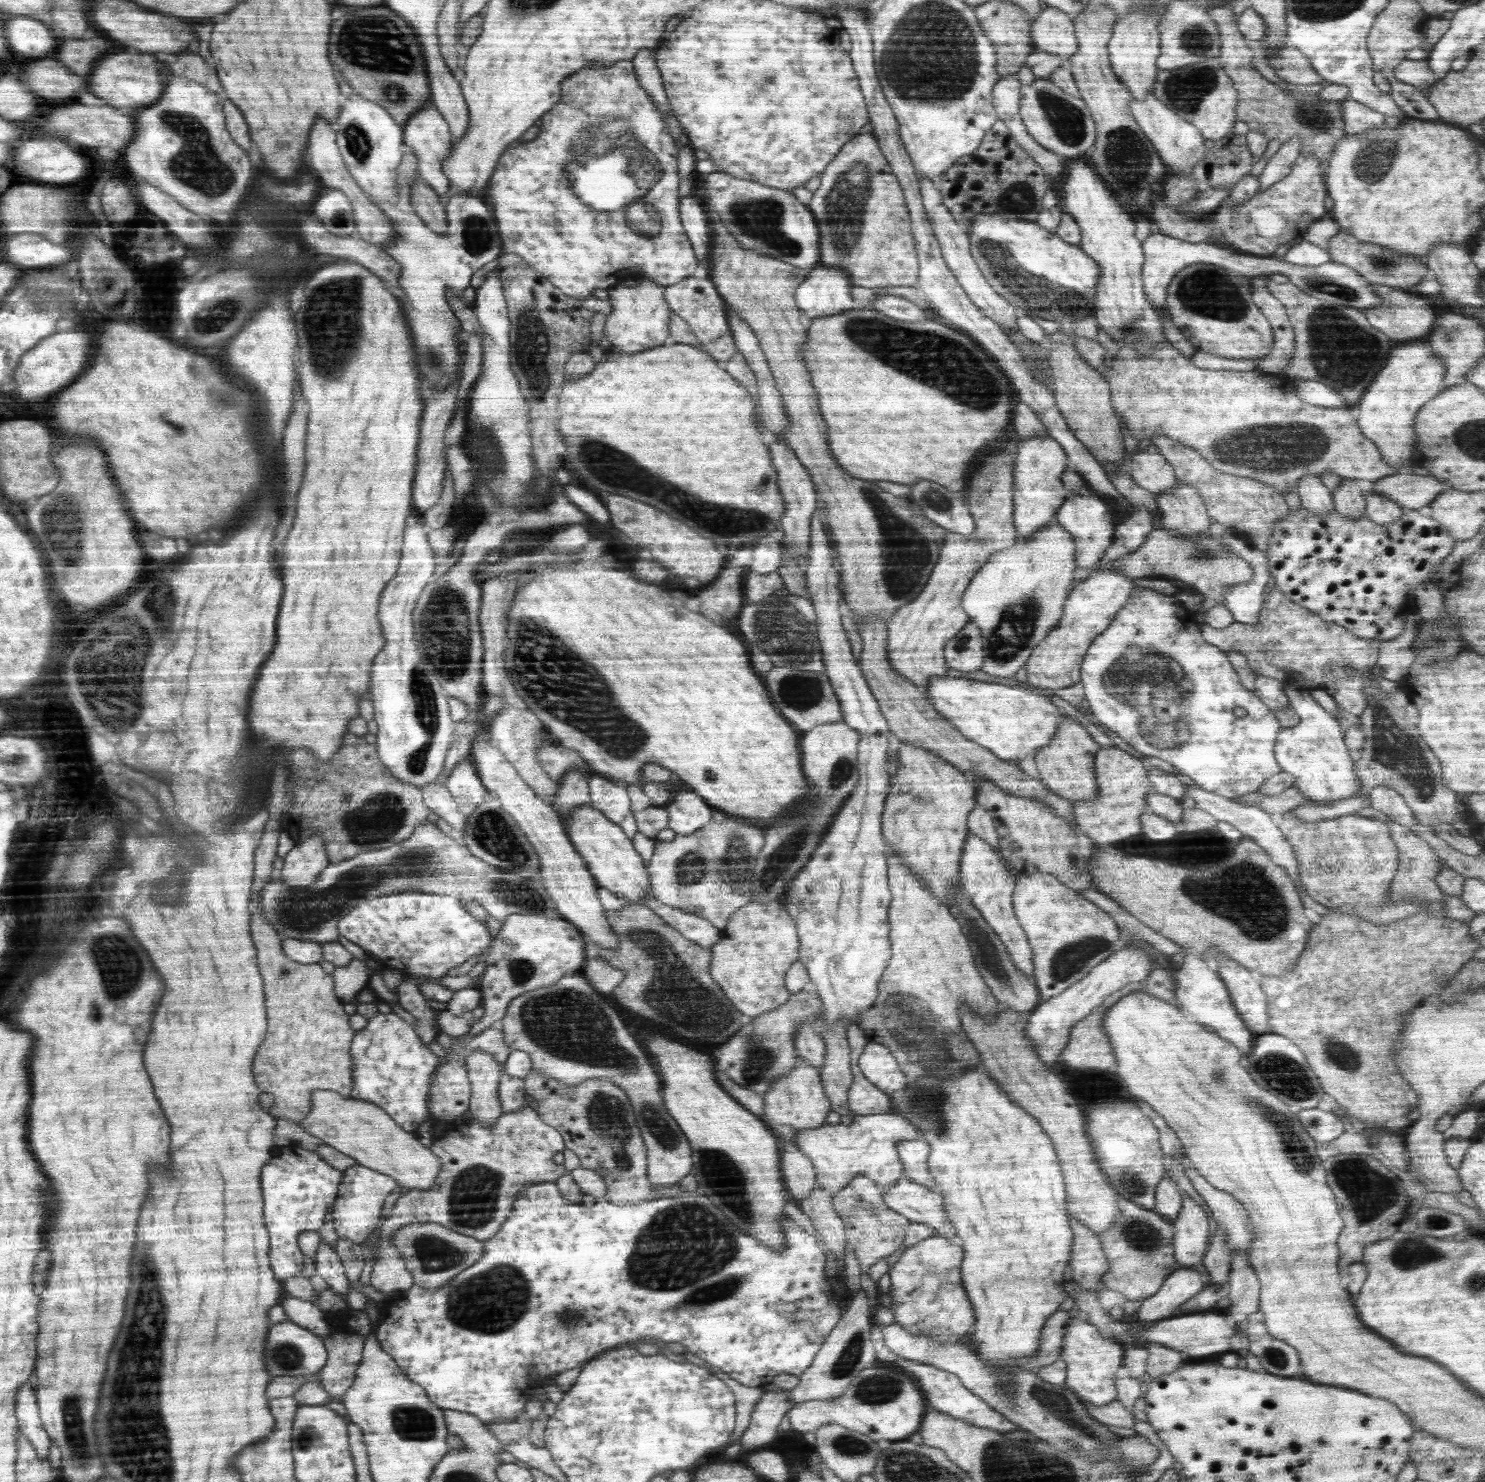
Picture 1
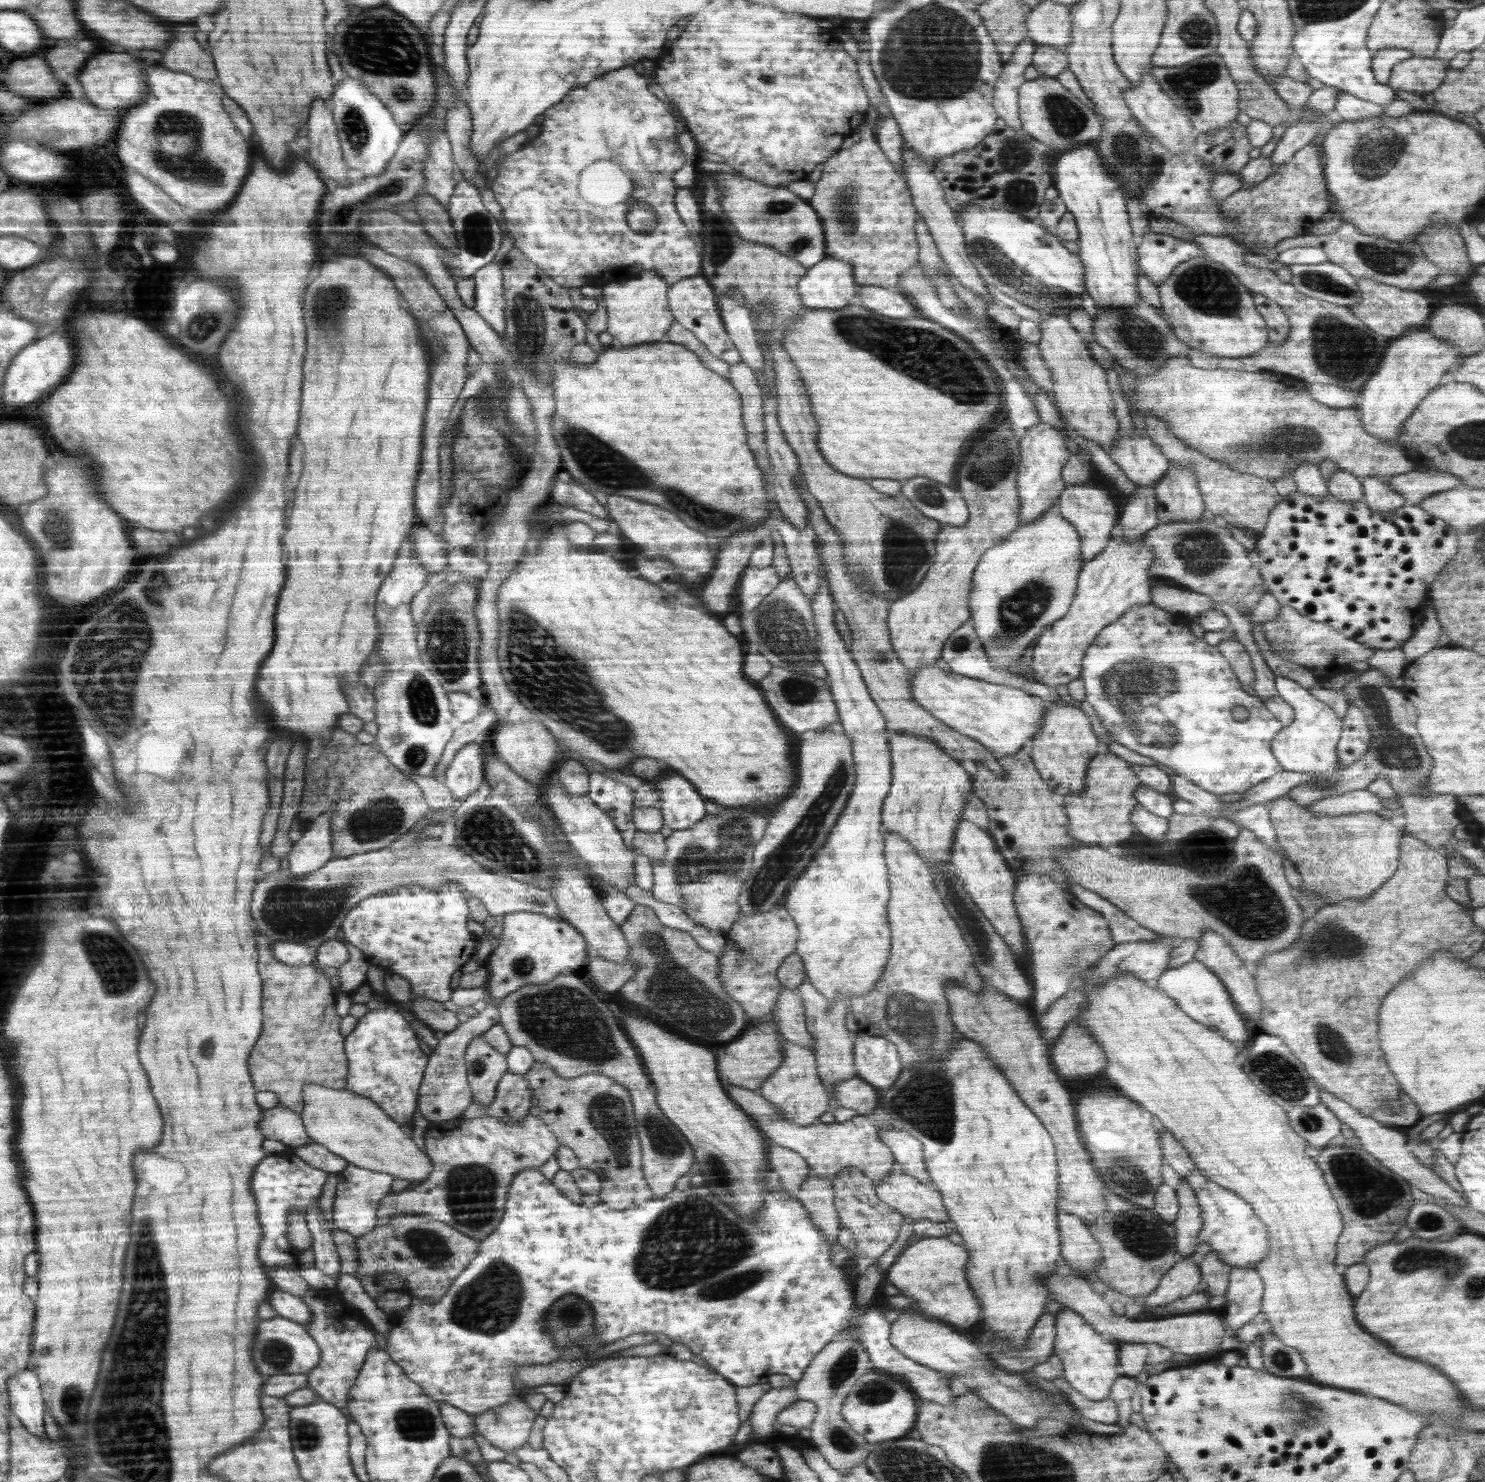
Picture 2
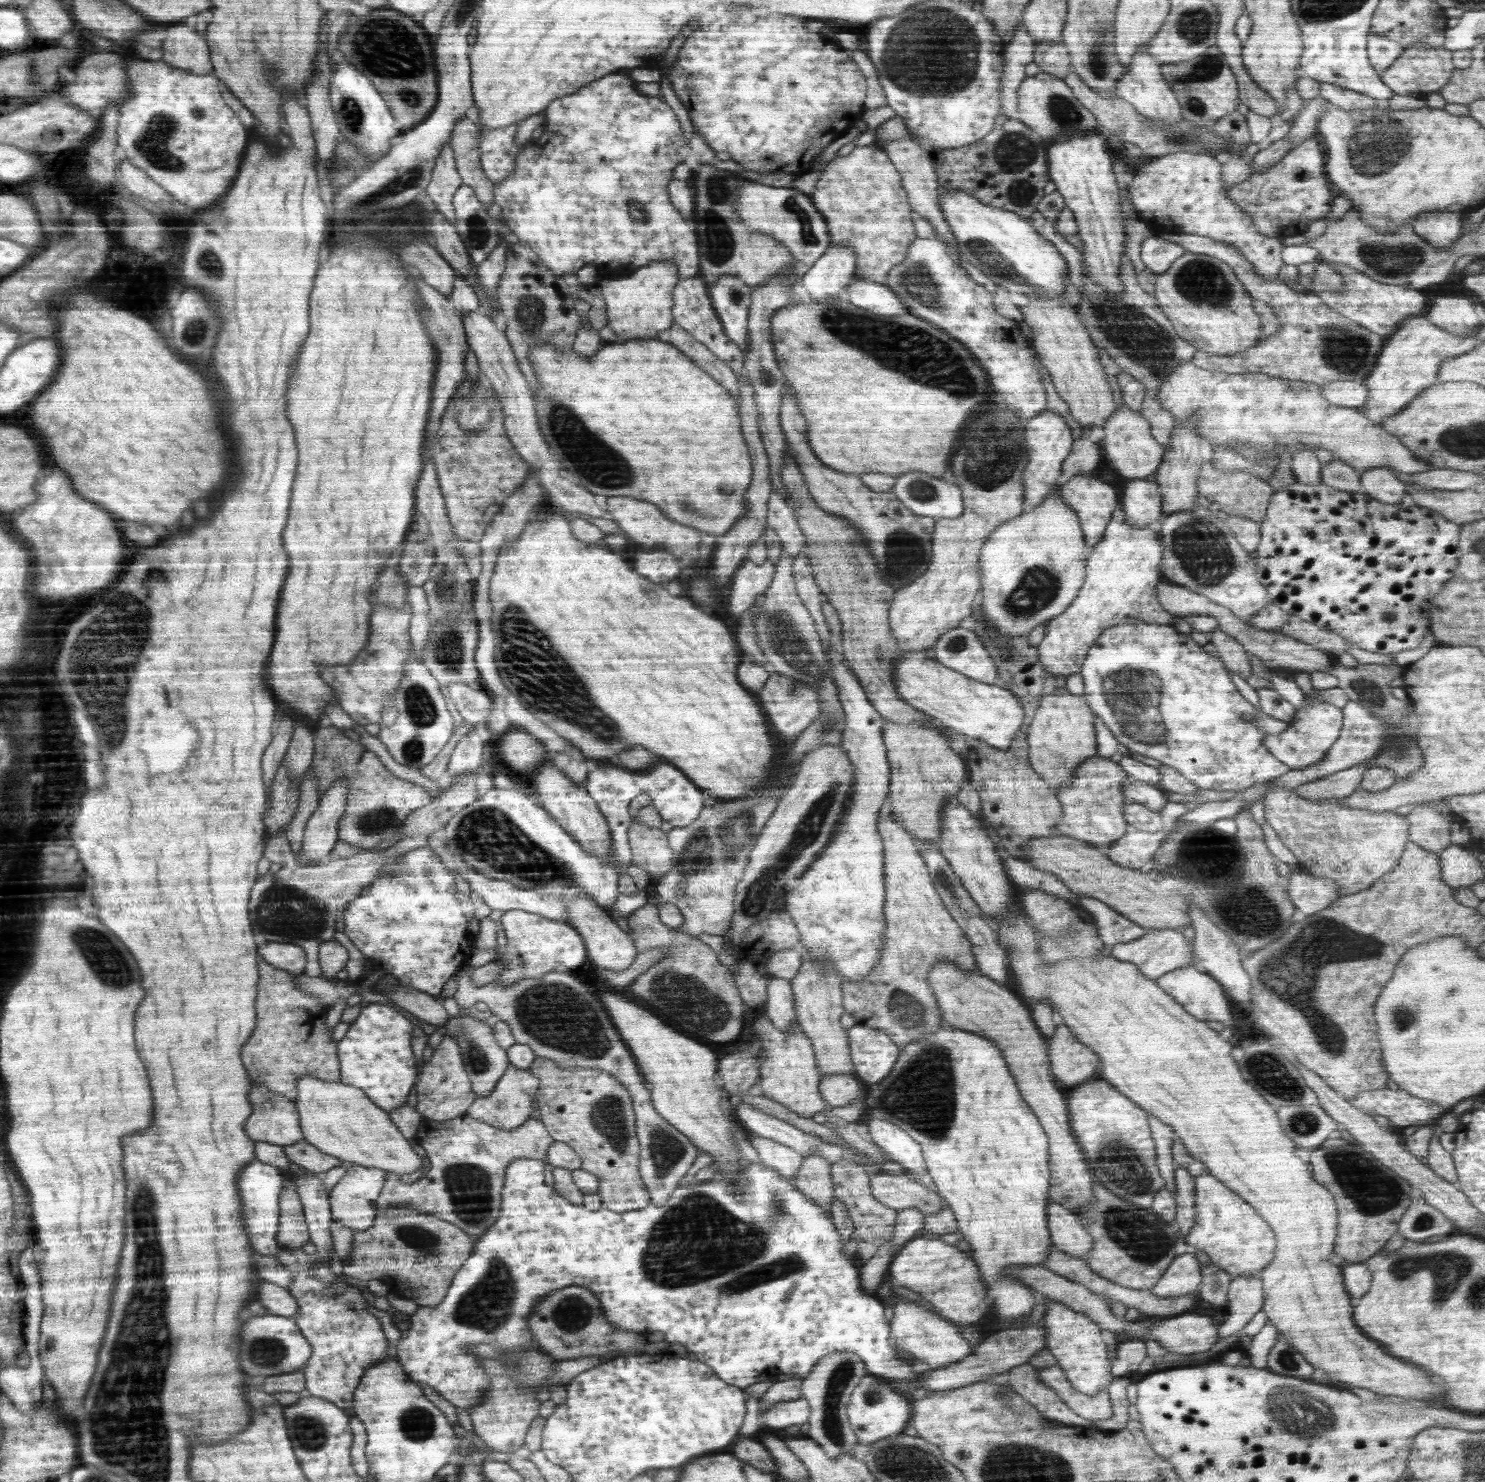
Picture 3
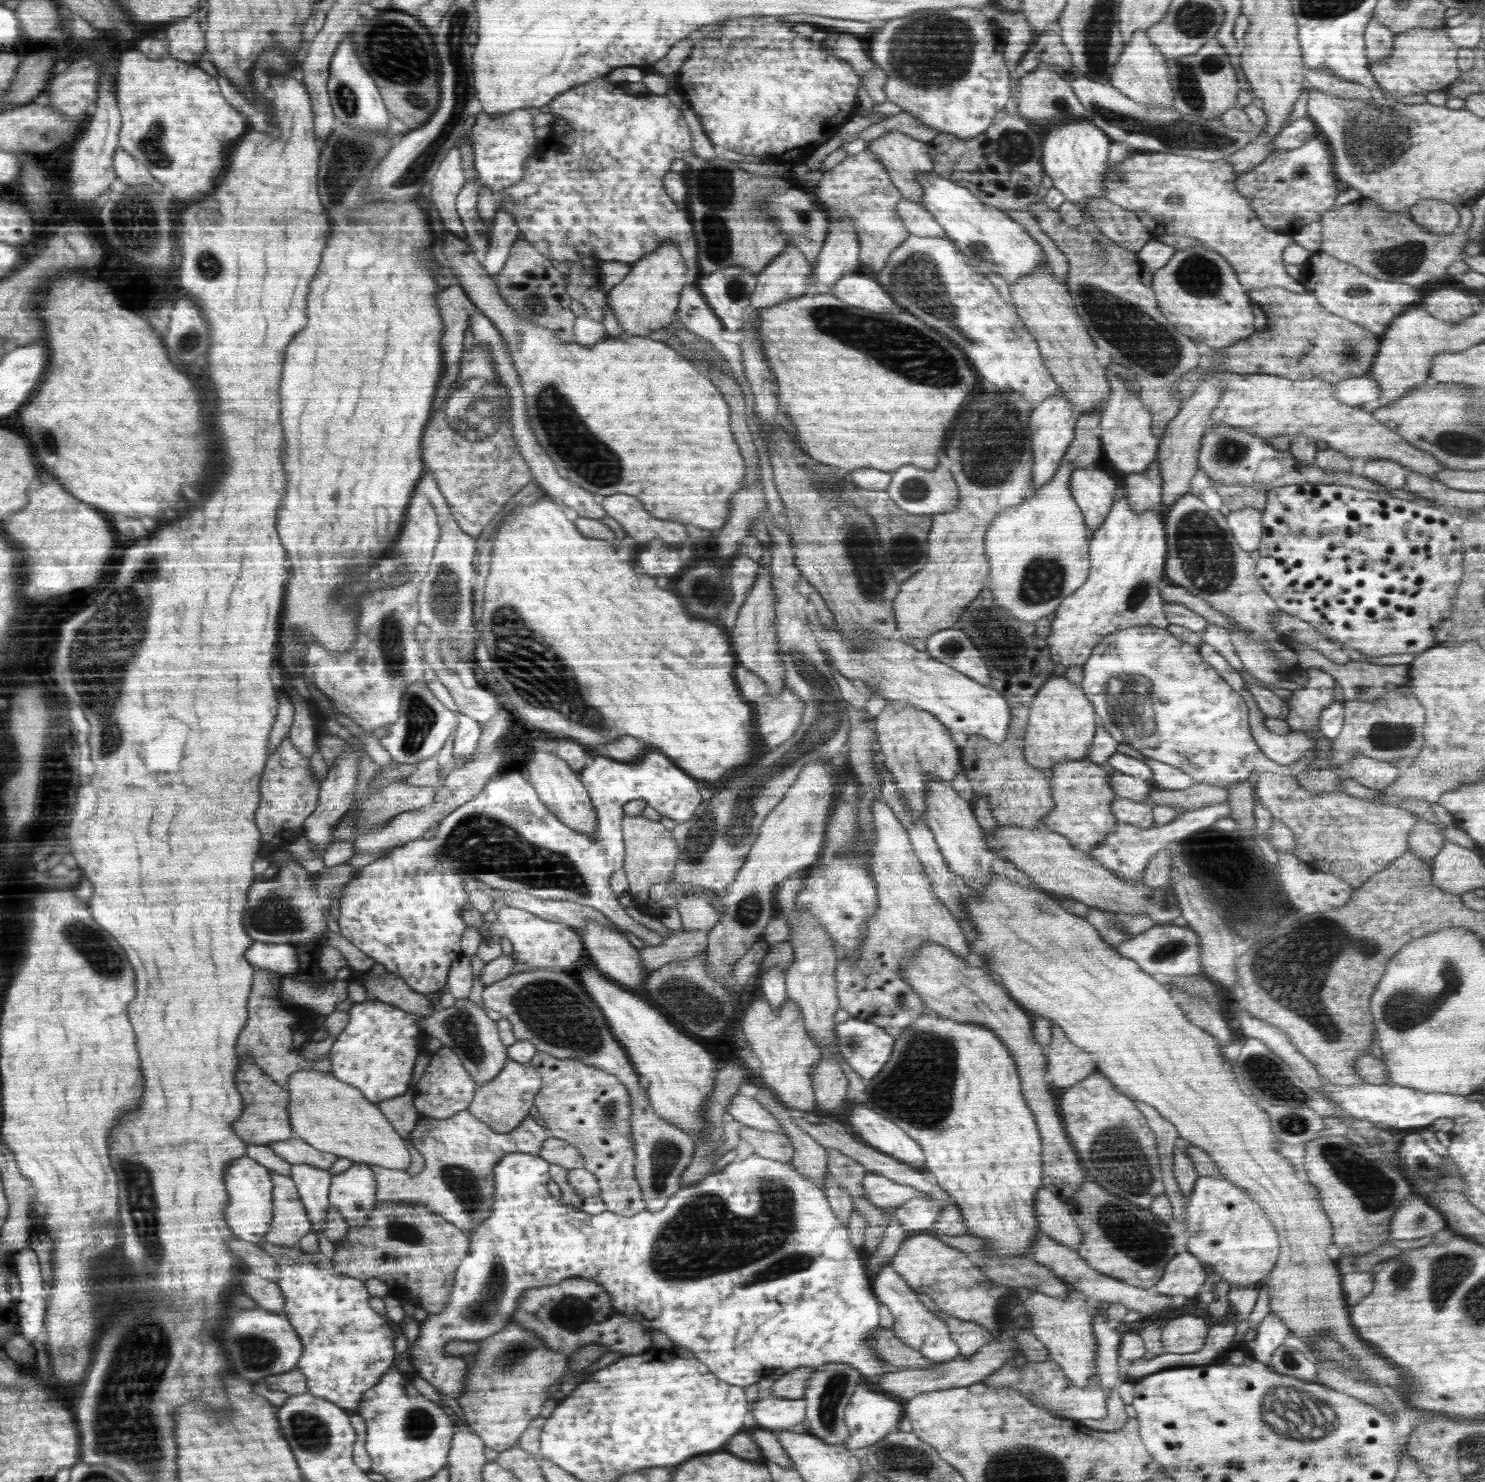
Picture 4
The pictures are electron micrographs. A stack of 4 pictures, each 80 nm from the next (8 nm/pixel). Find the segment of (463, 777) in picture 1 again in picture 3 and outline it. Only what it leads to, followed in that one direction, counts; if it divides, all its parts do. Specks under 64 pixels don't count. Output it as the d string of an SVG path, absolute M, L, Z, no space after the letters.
M476 729L456 743L447 760L446 770L437 780L439 785L446 789L453 783L456 777L459 777L459 774L475 773L482 762L484 762L482 759L483 746L484 744Z

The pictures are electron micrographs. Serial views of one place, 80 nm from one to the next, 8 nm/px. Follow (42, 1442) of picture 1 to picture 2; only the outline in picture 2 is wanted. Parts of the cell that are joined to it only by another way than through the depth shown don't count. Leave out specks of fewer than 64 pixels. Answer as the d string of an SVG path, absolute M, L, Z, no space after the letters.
M26 1369L9 1382L14 1414L18 1414L34 1434L46 1434L46 1400L39 1370Z

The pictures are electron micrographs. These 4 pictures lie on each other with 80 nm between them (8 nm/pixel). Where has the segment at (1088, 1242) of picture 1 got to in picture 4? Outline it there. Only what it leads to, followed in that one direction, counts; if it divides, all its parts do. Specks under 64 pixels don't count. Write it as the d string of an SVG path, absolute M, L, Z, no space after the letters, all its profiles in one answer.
M1042 1188L1038 1192L1037 1225L1039 1230L1049 1237L1056 1239L1060 1244L1077 1250L1083 1234L1076 1226L1070 1213L1070 1205L1059 1199L1050 1190Z

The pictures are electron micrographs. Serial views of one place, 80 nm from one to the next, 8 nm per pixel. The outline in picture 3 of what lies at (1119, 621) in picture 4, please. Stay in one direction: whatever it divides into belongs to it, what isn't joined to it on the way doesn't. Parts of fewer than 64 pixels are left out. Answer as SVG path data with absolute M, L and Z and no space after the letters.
M1120 512L1108 522L1102 540L1091 548L1090 556L1086 561L1086 576L1077 598L1074 598L1074 602L1068 605L1060 616L1054 617L1047 623L1046 634L1037 646L1042 666L1046 672L1049 672L1051 678L1054 674L1067 678L1070 674L1080 672L1089 648L1111 626L1129 622L1129 620L1158 624L1173 624L1175 622L1174 616L1166 612L1162 605L1158 604L1158 598L1156 598L1156 587L1160 583L1161 576L1159 564L1162 560L1163 550L1155 530L1155 526L1130 528Z

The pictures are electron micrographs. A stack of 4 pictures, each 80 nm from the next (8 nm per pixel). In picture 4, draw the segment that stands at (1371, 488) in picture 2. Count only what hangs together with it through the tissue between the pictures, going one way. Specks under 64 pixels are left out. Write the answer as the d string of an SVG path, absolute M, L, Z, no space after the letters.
M1368 460L1362 476L1368 478L1370 482L1382 486L1389 494L1392 490L1405 488L1408 472L1410 472L1408 468L1404 468L1392 460Z

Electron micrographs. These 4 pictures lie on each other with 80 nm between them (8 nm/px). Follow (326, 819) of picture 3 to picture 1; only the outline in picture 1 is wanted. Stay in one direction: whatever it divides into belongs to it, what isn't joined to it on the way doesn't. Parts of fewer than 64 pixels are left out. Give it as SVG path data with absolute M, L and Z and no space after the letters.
M314 833L312 837L298 841L284 857L283 869L279 872L279 880L284 881L288 886L298 888L310 888L320 880L320 876L329 866L329 855L325 849L325 840L320 833Z

